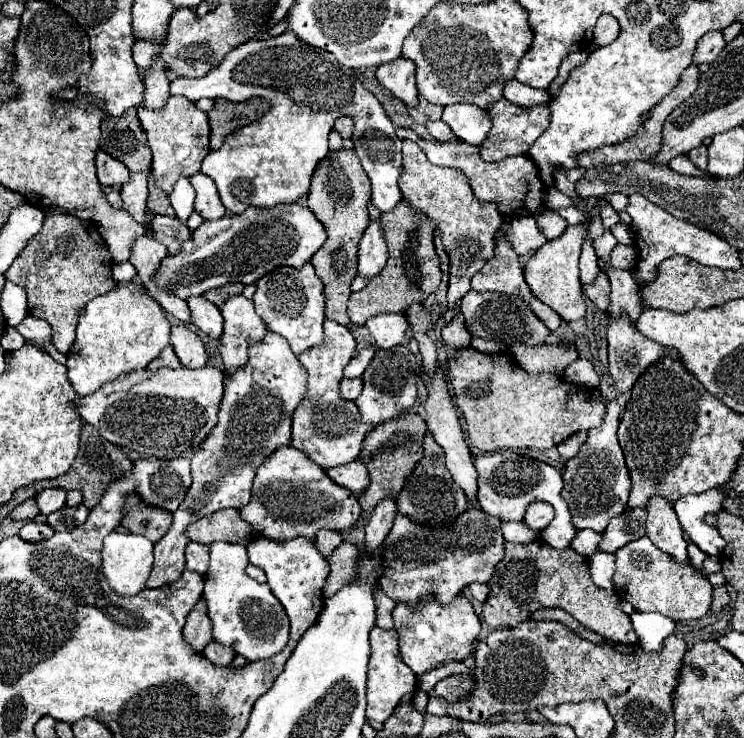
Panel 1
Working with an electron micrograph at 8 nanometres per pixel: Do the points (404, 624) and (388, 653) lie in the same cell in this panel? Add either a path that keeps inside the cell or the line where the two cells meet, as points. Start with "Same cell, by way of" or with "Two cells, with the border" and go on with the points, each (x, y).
Two cells, with the border (394, 629), (398, 634), (400, 653)

